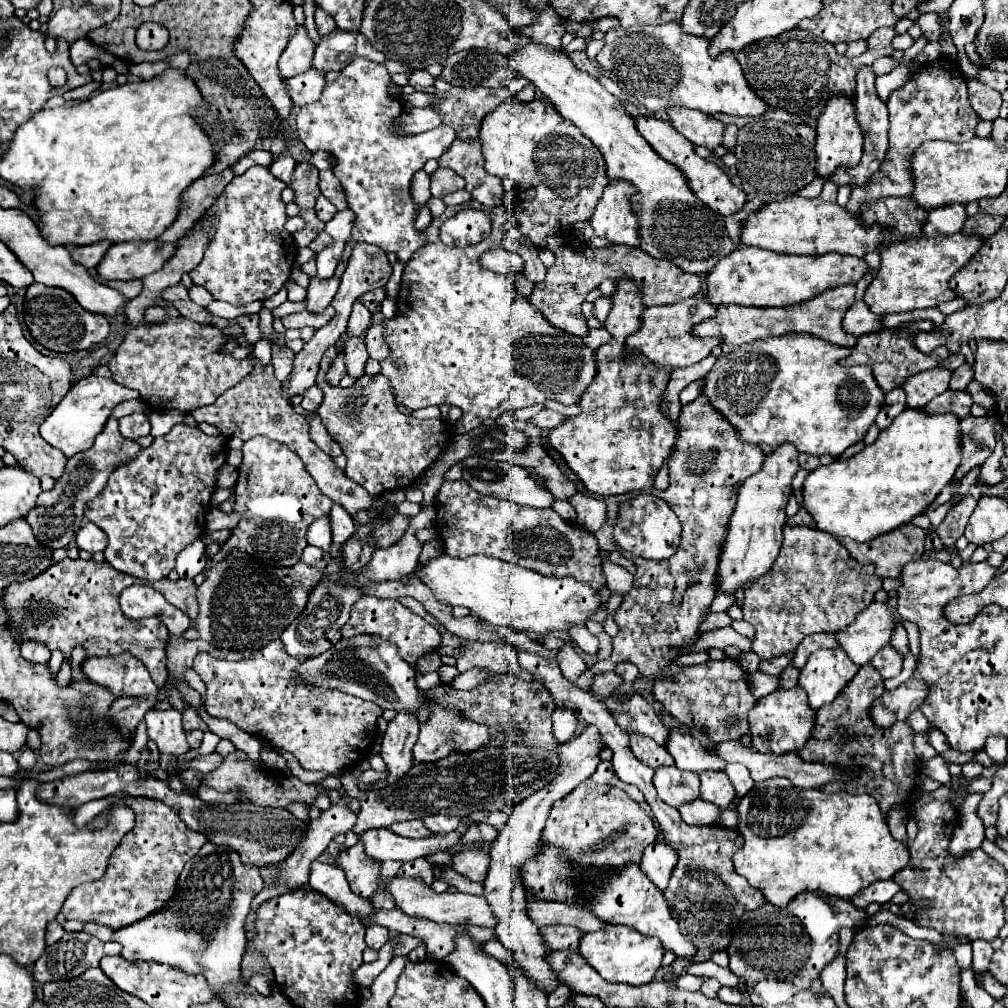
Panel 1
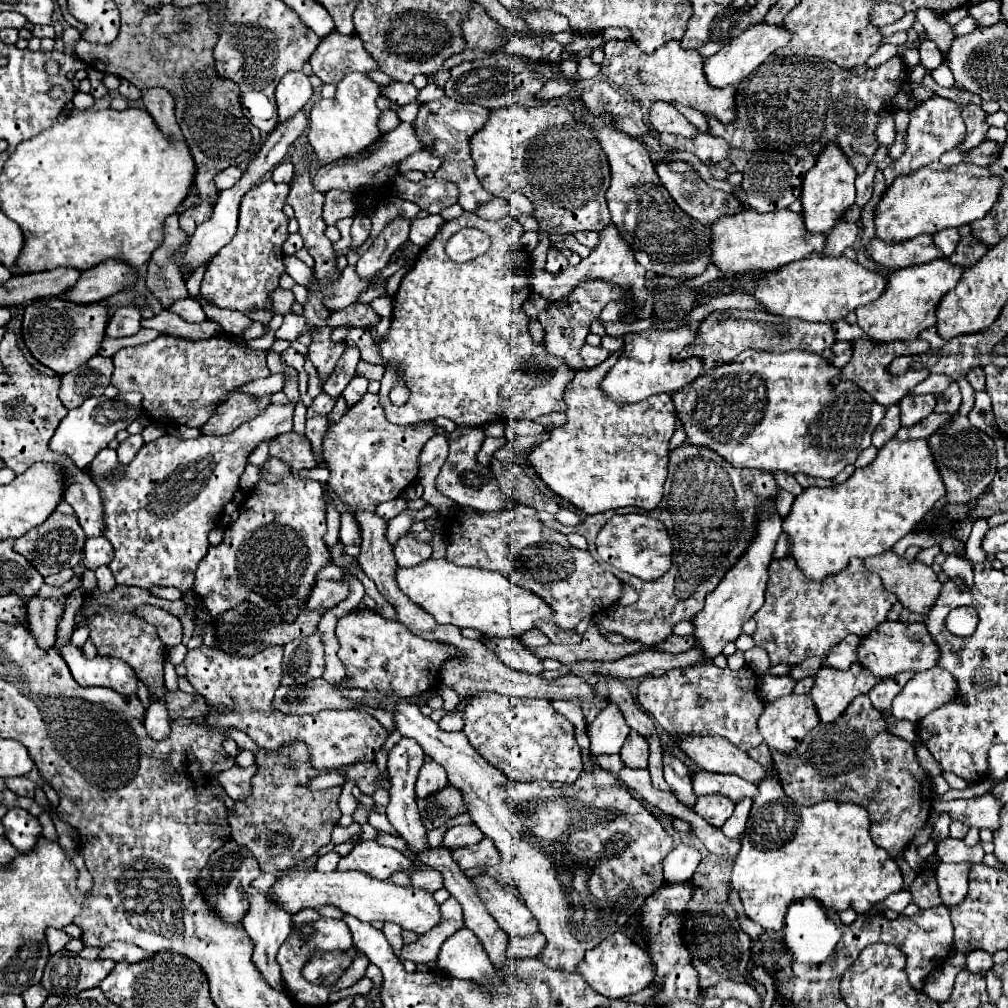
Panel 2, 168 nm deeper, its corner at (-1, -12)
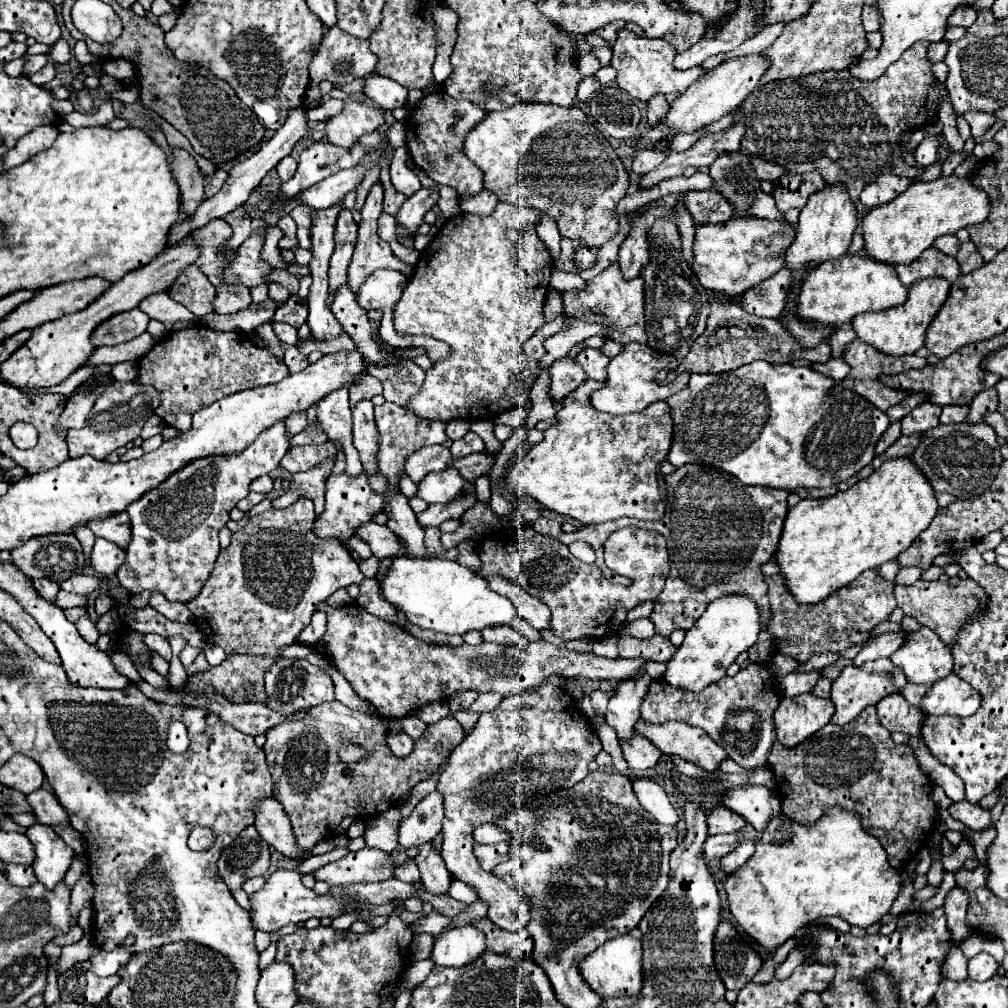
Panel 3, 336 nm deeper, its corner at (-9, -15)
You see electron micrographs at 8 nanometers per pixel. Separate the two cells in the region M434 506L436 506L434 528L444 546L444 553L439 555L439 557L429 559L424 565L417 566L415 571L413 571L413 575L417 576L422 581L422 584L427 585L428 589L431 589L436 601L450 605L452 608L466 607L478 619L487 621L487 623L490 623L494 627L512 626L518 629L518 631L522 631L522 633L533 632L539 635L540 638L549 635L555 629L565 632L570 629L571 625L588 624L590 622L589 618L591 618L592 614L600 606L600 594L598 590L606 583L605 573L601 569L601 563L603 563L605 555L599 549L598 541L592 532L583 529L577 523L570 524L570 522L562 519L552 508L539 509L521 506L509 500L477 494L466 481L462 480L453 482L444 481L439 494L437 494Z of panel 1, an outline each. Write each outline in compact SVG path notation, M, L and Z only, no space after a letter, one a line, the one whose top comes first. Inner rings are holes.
M462 480L444 481L434 506L436 506L435 531L444 546L444 553L453 558L465 559L475 554L490 555L497 559L503 559L507 563L531 569L544 576L573 577L580 583L591 585L593 590L601 589L606 583L605 573L601 569L605 555L599 549L595 535L577 523L570 524L565 521L552 508L539 509L521 506L509 500L477 494L466 481Z
M447 553L429 559L427 563L417 566L413 575L417 576L422 584L427 585L434 593L436 601L450 605L450 607L466 607L471 614L487 621L494 627L512 626L522 633L533 632L540 638L547 636L555 629L568 631L571 625L588 624L592 614L600 606L600 594L593 590L591 585L580 583L573 577L554 578L536 573L531 569L519 567L497 559L490 555L475 554L465 559L453 558Z

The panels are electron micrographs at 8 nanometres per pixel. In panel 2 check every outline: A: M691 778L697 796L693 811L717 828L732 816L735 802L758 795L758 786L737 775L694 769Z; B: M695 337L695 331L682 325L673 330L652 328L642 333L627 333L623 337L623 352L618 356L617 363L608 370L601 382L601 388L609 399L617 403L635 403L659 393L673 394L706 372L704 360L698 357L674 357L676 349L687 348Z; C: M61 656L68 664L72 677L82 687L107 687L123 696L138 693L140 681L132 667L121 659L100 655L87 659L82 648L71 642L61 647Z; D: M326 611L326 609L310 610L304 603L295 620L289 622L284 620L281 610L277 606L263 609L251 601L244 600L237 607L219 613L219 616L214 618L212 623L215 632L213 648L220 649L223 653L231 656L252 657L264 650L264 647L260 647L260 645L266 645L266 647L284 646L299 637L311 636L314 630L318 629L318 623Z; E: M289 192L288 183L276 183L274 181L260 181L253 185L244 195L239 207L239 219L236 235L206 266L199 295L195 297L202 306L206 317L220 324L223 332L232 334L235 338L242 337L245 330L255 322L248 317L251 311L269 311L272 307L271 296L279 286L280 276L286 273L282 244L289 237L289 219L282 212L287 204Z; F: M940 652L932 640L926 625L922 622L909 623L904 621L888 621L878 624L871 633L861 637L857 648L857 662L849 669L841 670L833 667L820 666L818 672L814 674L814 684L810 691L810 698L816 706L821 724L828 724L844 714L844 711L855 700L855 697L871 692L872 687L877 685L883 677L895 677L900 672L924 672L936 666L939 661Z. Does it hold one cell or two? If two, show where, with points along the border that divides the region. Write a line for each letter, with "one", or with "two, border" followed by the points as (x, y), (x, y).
A: two, border (697, 797), (717, 792), (735, 801)
B: one
C: one
D: one
E: two, border (199, 294), (210, 305), (215, 305), (219, 308), (230, 308), (246, 314)
F: two, border (857, 662), (869, 670), (880, 678)

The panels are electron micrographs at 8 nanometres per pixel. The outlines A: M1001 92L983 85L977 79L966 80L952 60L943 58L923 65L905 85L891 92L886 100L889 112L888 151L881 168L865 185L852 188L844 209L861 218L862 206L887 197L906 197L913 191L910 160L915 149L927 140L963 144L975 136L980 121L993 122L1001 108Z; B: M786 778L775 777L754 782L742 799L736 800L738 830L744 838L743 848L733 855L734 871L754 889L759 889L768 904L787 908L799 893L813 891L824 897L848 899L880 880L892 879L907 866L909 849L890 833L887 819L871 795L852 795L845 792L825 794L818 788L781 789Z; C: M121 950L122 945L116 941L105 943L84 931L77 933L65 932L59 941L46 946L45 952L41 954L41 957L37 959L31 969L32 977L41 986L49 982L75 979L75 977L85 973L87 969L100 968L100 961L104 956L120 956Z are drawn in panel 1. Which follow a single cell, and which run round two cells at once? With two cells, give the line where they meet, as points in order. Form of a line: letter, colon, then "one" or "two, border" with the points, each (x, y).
A: two, border (966, 80), (968, 103), (971, 110), (980, 120)
B: one
C: one

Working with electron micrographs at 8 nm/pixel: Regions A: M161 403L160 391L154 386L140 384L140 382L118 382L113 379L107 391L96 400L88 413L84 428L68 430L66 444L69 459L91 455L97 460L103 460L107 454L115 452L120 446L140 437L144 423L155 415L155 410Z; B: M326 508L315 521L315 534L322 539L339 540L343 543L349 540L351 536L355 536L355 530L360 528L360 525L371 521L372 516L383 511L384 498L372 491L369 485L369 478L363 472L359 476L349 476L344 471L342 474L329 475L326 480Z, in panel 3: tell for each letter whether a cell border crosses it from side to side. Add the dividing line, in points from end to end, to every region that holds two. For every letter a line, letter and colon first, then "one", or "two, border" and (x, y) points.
A: one
B: one

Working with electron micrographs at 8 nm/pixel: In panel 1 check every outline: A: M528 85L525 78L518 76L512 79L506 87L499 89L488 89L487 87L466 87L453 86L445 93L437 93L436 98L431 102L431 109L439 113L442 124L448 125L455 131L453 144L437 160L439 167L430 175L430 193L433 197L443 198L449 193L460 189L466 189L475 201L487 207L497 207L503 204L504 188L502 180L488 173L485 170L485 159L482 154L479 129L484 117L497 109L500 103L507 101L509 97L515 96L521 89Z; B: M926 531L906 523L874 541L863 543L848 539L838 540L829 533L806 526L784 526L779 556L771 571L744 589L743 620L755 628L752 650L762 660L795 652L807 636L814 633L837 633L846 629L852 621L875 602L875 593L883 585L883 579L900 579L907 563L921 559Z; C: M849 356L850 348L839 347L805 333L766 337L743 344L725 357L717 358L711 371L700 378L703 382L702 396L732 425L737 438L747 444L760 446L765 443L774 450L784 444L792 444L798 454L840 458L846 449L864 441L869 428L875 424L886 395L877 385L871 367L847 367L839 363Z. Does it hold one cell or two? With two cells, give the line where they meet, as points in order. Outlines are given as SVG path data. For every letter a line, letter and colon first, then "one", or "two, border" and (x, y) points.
A: two, border (439, 167), (452, 168), (464, 180), (464, 187)
B: two, border (841, 540), (840, 542), (858, 562), (872, 564), (875, 573), (882, 580)
C: one

